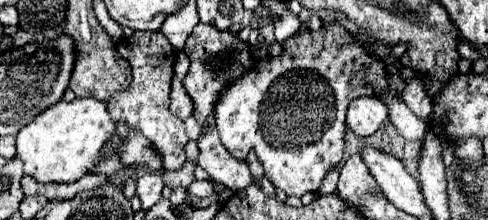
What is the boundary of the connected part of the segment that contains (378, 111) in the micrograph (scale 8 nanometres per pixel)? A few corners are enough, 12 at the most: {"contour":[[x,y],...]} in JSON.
{"contour":[[377,96],[349,104],[347,126],[371,136],[387,120],[387,106]]}

